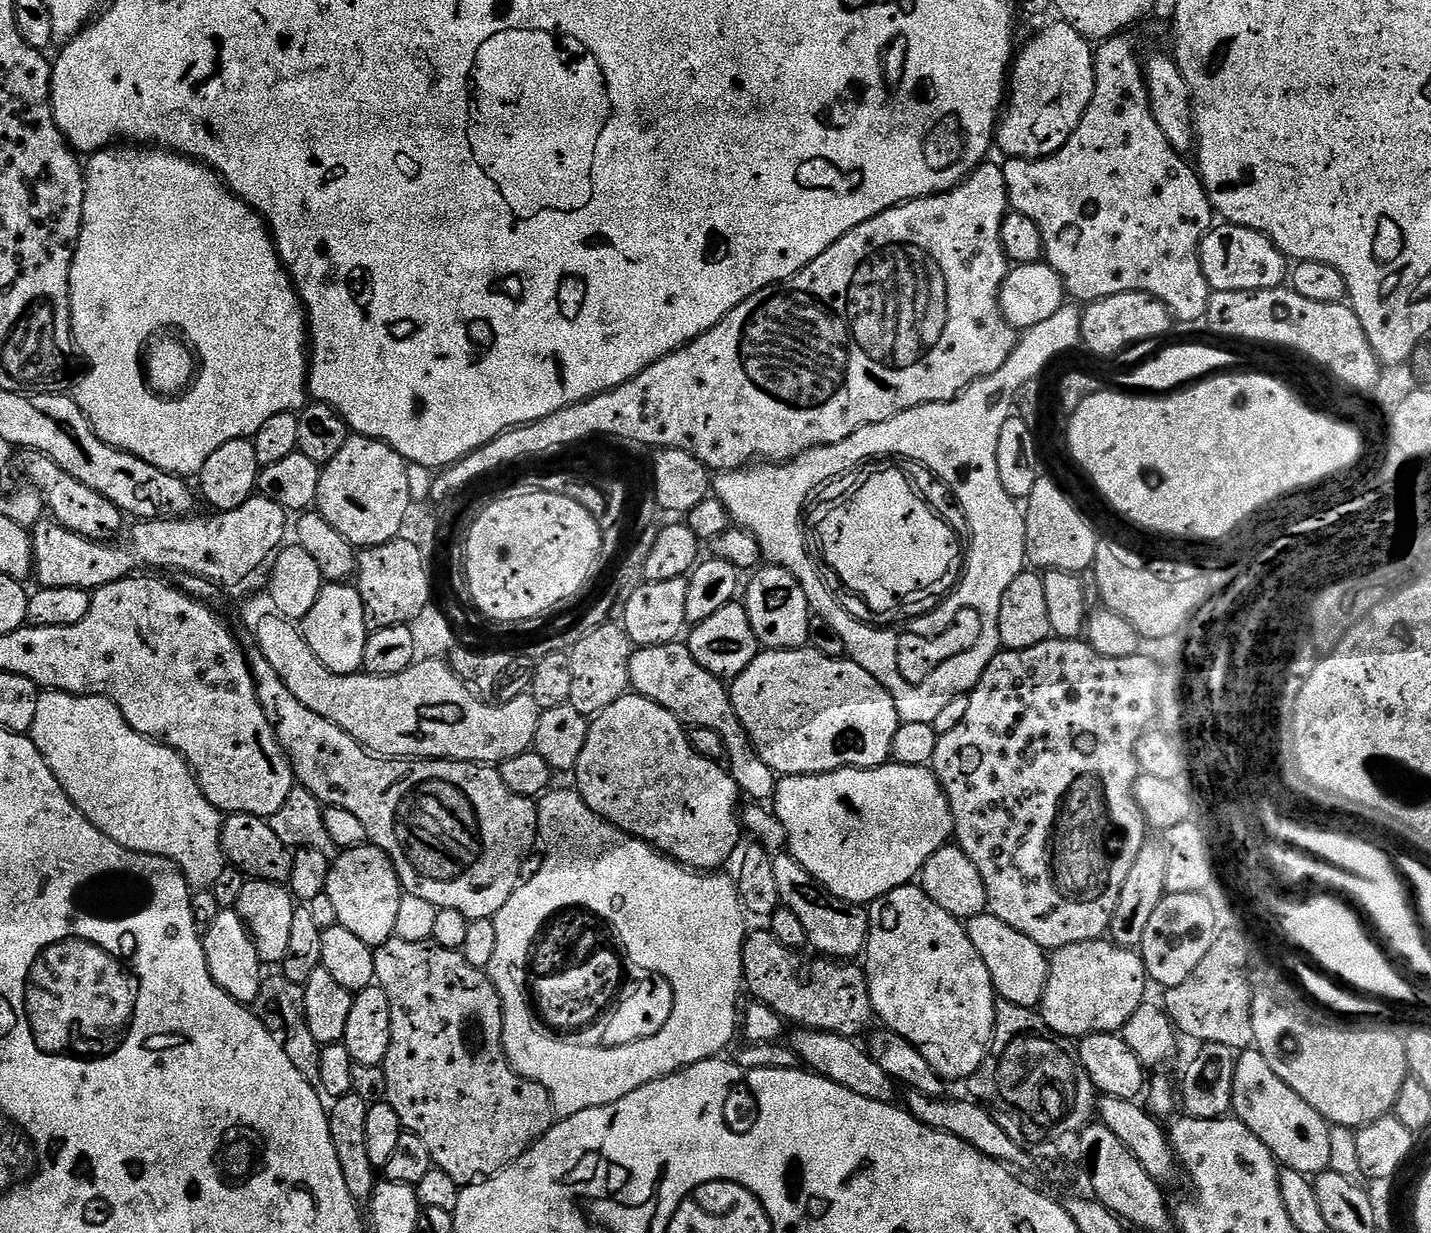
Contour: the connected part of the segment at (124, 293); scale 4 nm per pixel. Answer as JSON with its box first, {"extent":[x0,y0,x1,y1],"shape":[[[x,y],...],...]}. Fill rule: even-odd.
{"extent":[70,146,310,478],"shape":[[[109,146],[87,157],[80,241],[70,266],[70,306],[75,347],[92,367],[76,384],[74,399],[77,406],[102,442],[134,454],[158,470],[181,478],[199,477],[202,466],[206,466],[206,458],[210,458],[218,446],[254,438],[258,430],[262,430],[262,426],[274,418],[274,414],[299,413],[306,403],[310,359],[308,318],[304,305],[300,303],[300,293],[276,253],[276,241],[264,217],[255,212],[243,198],[232,193],[232,189],[208,165],[191,156],[182,156],[159,146]],[[163,328],[177,328],[199,360],[198,371],[190,387],[179,398],[165,398],[154,392],[146,379],[146,368],[142,363],[146,345],[153,339],[152,332],[160,332]]]}

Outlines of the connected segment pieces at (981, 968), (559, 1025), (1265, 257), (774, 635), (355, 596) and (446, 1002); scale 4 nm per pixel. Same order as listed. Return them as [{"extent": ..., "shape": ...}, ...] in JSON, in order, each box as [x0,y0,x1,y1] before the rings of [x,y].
[{"extent":[862,883,998,1082],"shape":[[[915,883],[903,884],[901,888],[890,890],[890,894],[879,896],[878,899],[867,905],[866,911],[868,914],[868,943],[865,944],[862,953],[862,967],[864,977],[868,979],[868,993],[873,1013],[878,1017],[878,1020],[884,1023],[881,1025],[887,1031],[896,1032],[902,1038],[910,1041],[922,1054],[922,1058],[926,1058],[926,1062],[930,1062],[930,1066],[934,1066],[934,1070],[945,1082],[952,1082],[952,1080],[967,1082],[978,1070],[978,1066],[982,1066],[988,1048],[992,1045],[992,1032],[996,1028],[996,1001],[998,999],[996,988],[990,978],[990,970],[986,970],[986,962],[982,962],[978,950],[974,950],[974,942],[970,942],[967,927],[957,917],[942,910],[942,906],[938,906],[938,902],[931,900],[924,892],[923,887],[917,886]]]},{"extent":[532,948,623,1030],"shape":[[[610,948],[597,949],[580,967],[565,969],[533,984],[532,994],[541,1019],[554,1030],[574,1030],[590,1023],[619,993],[623,959]]]},{"extent":[1200,222,1290,292],"shape":[[[1220,222],[1200,243],[1202,274],[1213,292],[1261,292],[1285,287],[1290,276],[1290,260],[1270,238],[1246,226]]]},{"extent":[742,566,814,650],"shape":[[[779,566],[761,567],[753,576],[756,577],[748,584],[748,597],[743,597],[742,603],[750,614],[750,626],[754,626],[758,643],[768,650],[805,647],[814,613],[808,607],[806,590],[802,590],[798,578]]]},{"extent":[302,582,369,676],"shape":[[[328,582],[318,594],[318,602],[302,622],[302,631],[310,650],[330,670],[339,676],[355,676],[364,667],[369,626],[362,606],[359,587],[348,582]]]},{"extent":[374,939,554,1186],"shape":[[[390,939],[385,944],[380,945],[379,948],[374,951],[374,970],[376,971],[375,983],[379,984],[382,990],[386,990],[386,998],[390,998],[390,1030],[392,1031],[392,1037],[390,1038],[390,1050],[386,1054],[384,1063],[382,1065],[384,1073],[386,1074],[386,1090],[388,1091],[387,1103],[394,1110],[394,1114],[398,1114],[400,1119],[400,1127],[403,1131],[413,1132],[418,1138],[422,1138],[422,1142],[426,1142],[426,1146],[430,1150],[430,1158],[433,1165],[442,1170],[446,1170],[446,1174],[450,1174],[450,1178],[454,1178],[454,1182],[461,1186],[467,1186],[477,1183],[489,1176],[496,1175],[497,1172],[501,1172],[503,1168],[509,1168],[515,1160],[524,1153],[528,1148],[531,1148],[541,1136],[544,1136],[552,1128],[554,1123],[554,1113],[552,1110],[552,1099],[550,1094],[541,1084],[538,1082],[530,1082],[526,1078],[522,1078],[516,1074],[516,1071],[508,1064],[508,1059],[504,1053],[504,1043],[502,1042],[502,1022],[504,1021],[504,1011],[502,1010],[502,1002],[498,998],[498,990],[494,990],[494,986],[490,982],[487,971],[470,966],[470,962],[466,962],[463,951],[454,948],[443,948],[437,944],[431,942],[406,942],[405,940]]]}]

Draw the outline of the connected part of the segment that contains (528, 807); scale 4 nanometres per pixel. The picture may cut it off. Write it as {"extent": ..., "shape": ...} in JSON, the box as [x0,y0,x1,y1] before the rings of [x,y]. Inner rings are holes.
{"extent":[246,642,537,921],"shape":[[[255,642],[247,645],[246,655],[262,710],[288,753],[299,787],[314,794],[321,805],[355,814],[362,826],[366,826],[368,840],[381,848],[391,858],[396,871],[402,874],[402,888],[407,895],[423,898],[438,909],[458,910],[468,921],[495,918],[521,883],[520,867],[528,847],[537,843],[537,801],[510,791],[499,771],[492,766],[463,760],[381,758],[369,752],[346,730],[302,706],[302,702],[286,690],[286,682],[278,678],[278,670],[266,662],[266,654],[262,654]]]}

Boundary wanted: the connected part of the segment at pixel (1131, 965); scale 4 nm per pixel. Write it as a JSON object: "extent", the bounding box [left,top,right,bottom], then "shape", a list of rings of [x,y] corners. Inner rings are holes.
{"extent":[1039,938,1150,1038],"shape":[[[1101,938],[1099,940],[1091,940],[1090,942],[1078,942],[1071,944],[1065,948],[1055,949],[1050,956],[1050,967],[1048,970],[1048,985],[1044,991],[1044,997],[1040,999],[1039,1013],[1044,1017],[1048,1032],[1055,1034],[1057,1037],[1076,1036],[1075,1038],[1083,1038],[1093,1036],[1095,1032],[1114,1032],[1119,1033],[1125,1022],[1130,1018],[1130,1014],[1134,1014],[1134,1010],[1138,1010],[1140,1004],[1145,1003],[1146,996],[1144,991],[1150,988],[1148,971],[1144,969],[1144,959],[1141,958],[1139,951],[1131,948],[1120,948],[1117,944],[1112,943],[1111,939]]]}

